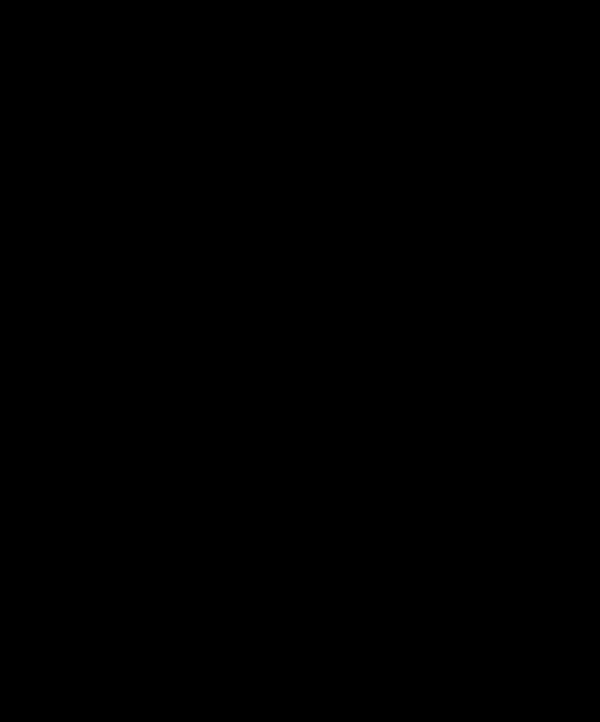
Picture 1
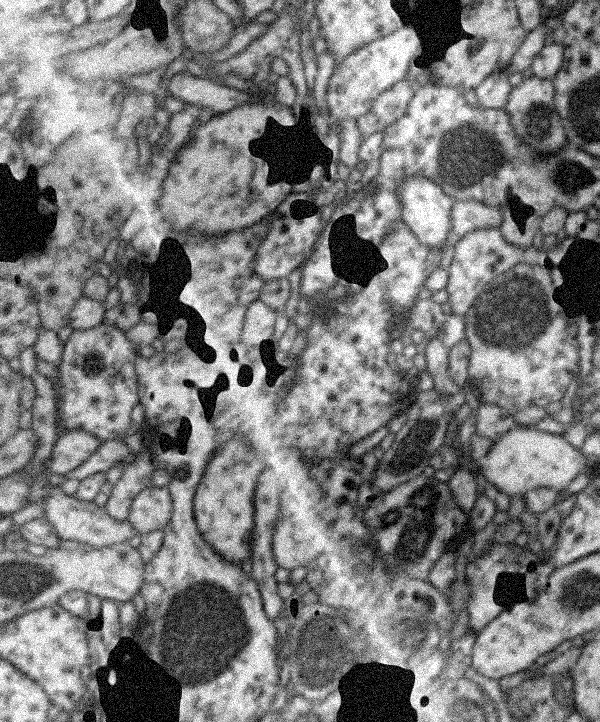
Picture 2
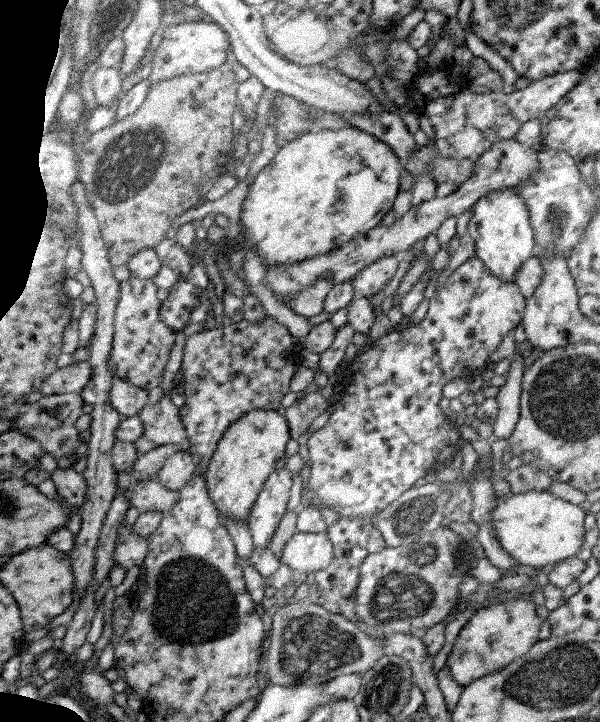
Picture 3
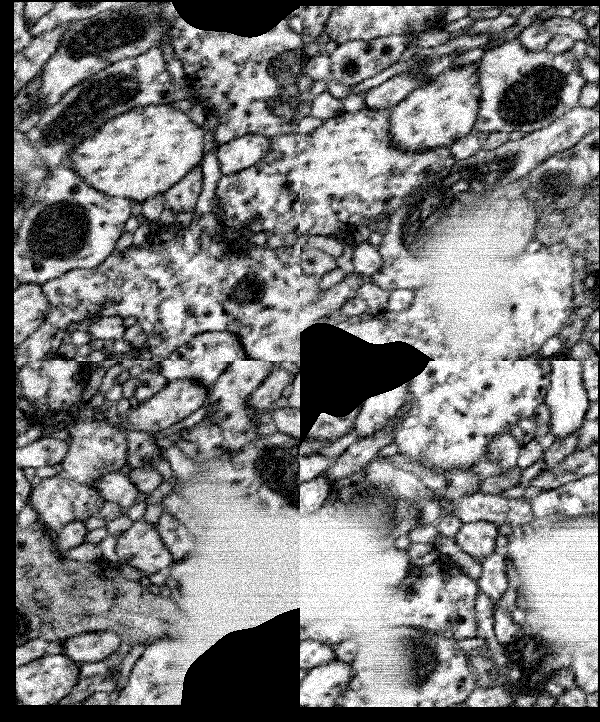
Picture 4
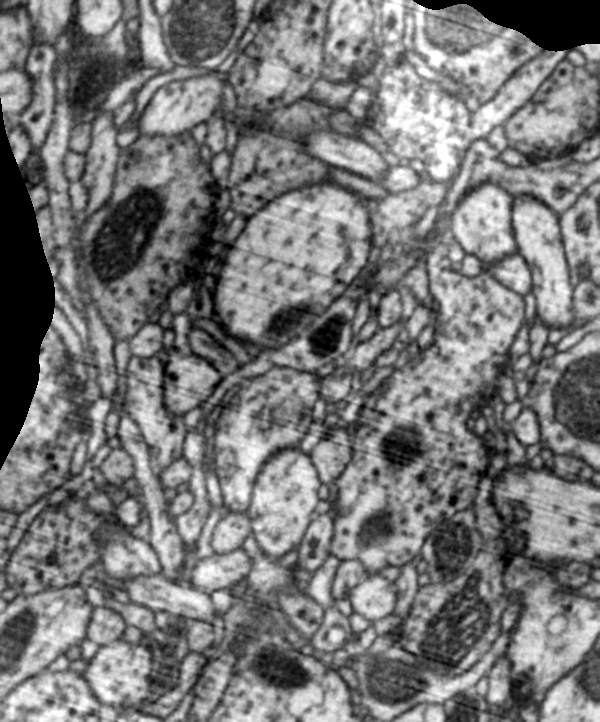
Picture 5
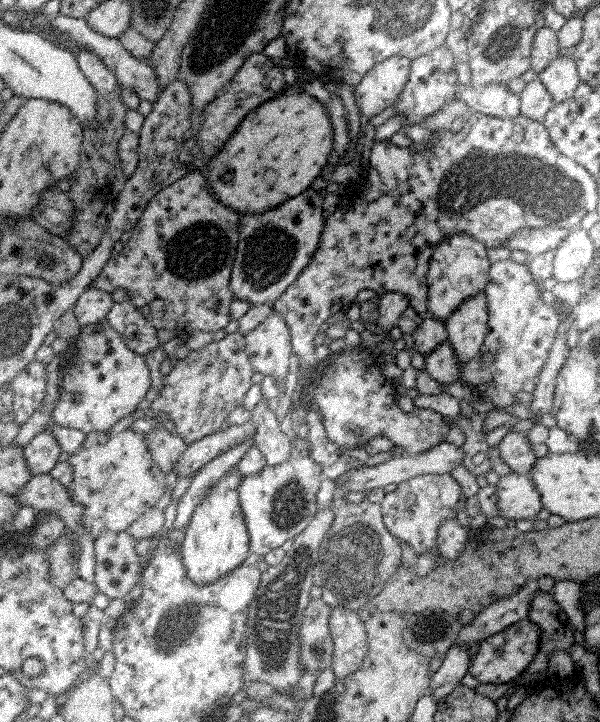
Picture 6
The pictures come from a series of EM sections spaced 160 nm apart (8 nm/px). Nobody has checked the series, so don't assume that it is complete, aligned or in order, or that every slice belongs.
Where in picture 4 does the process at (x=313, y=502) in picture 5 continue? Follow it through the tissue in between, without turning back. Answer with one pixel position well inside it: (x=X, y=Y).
(x=444, y=109)

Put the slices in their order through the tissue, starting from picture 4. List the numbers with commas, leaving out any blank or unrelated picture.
4, 6, 2, 3, 5

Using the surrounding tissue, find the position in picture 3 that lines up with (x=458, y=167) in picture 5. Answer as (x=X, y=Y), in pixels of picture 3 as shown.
(x=481, y=152)

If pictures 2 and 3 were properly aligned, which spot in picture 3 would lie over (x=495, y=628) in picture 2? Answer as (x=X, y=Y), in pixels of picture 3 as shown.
(x=478, y=689)

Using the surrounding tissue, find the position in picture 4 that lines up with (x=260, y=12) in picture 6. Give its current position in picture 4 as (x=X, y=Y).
(x=180, y=27)

